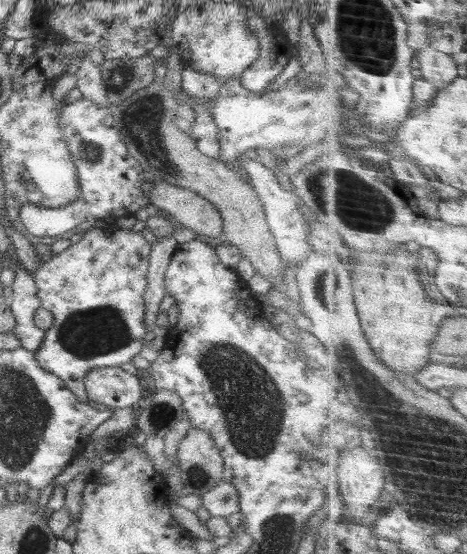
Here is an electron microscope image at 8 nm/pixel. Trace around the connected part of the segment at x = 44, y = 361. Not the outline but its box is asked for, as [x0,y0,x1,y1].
[30,228,152,403]

